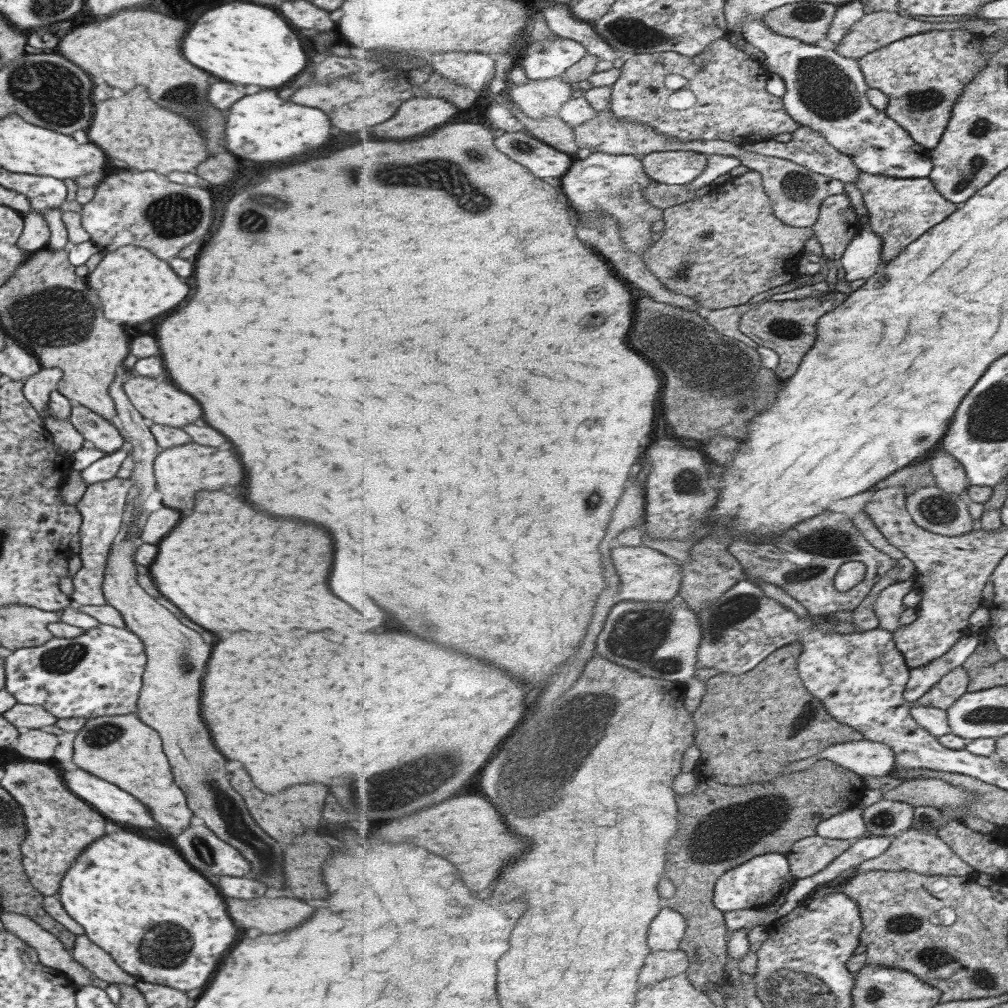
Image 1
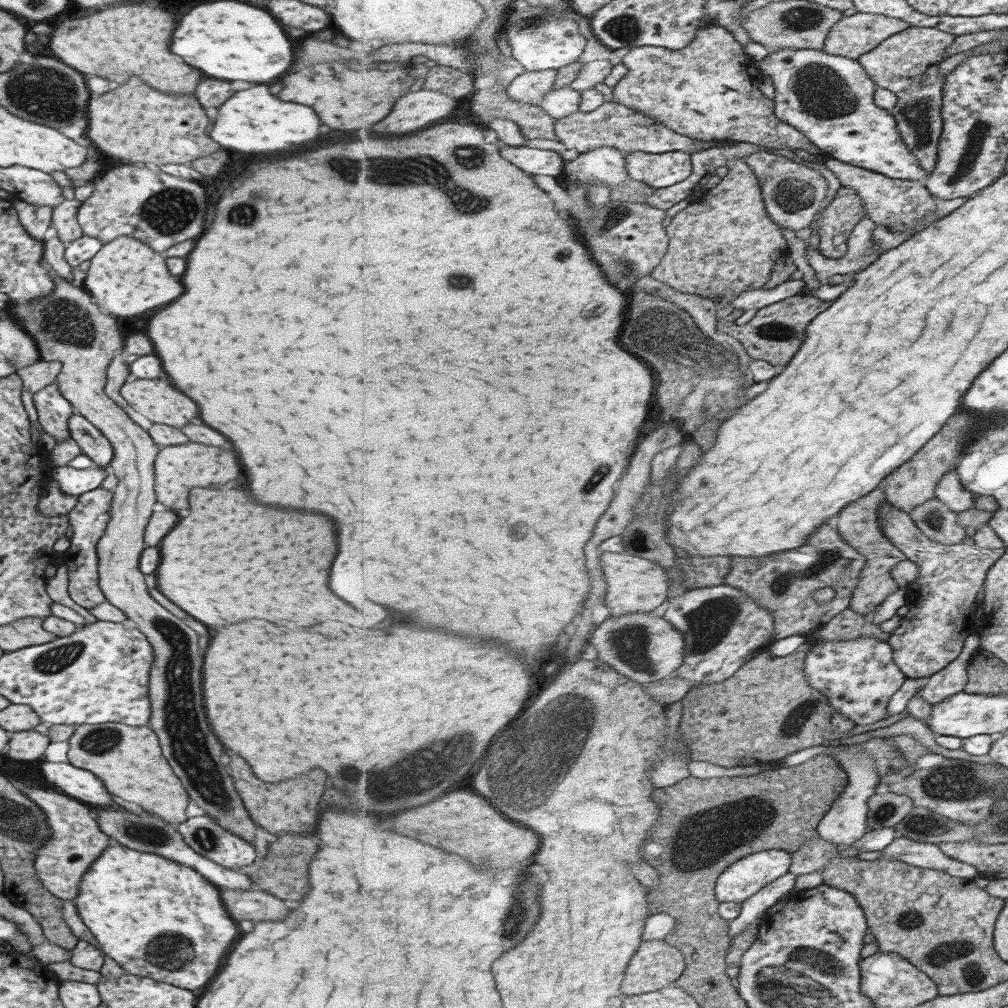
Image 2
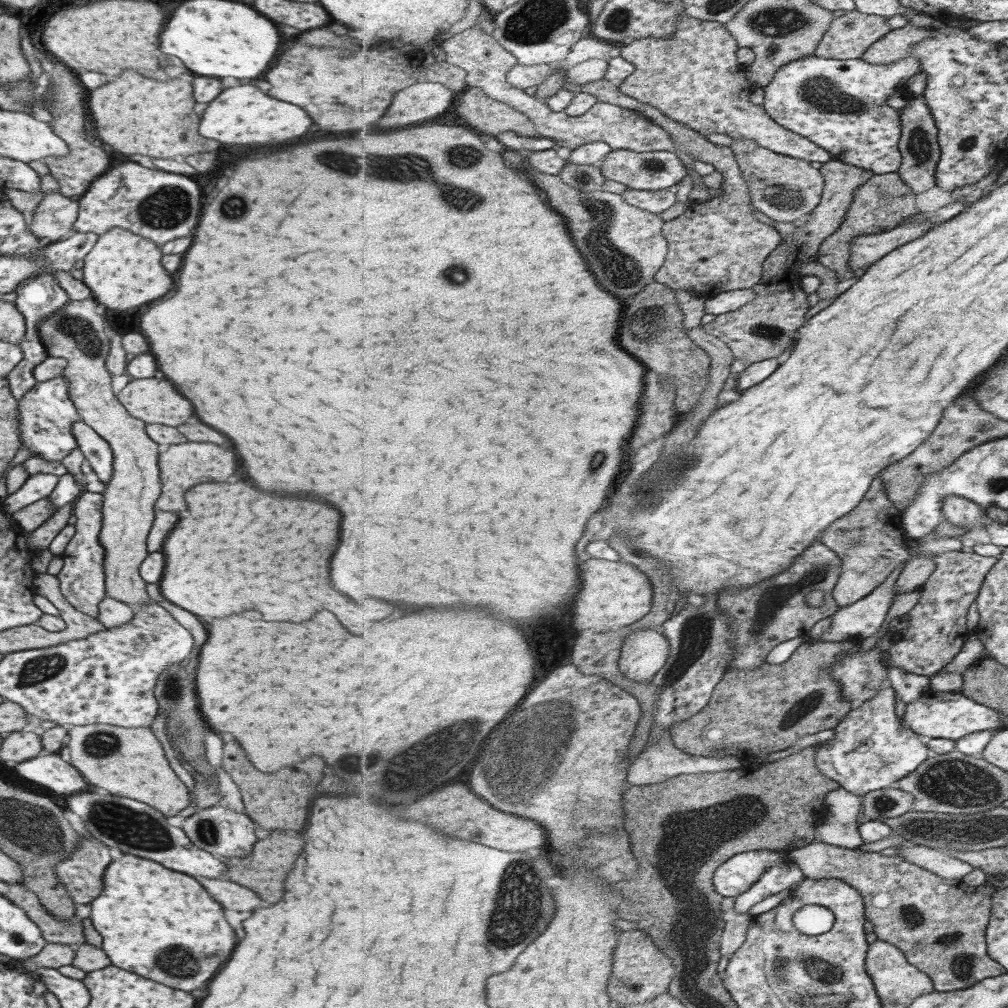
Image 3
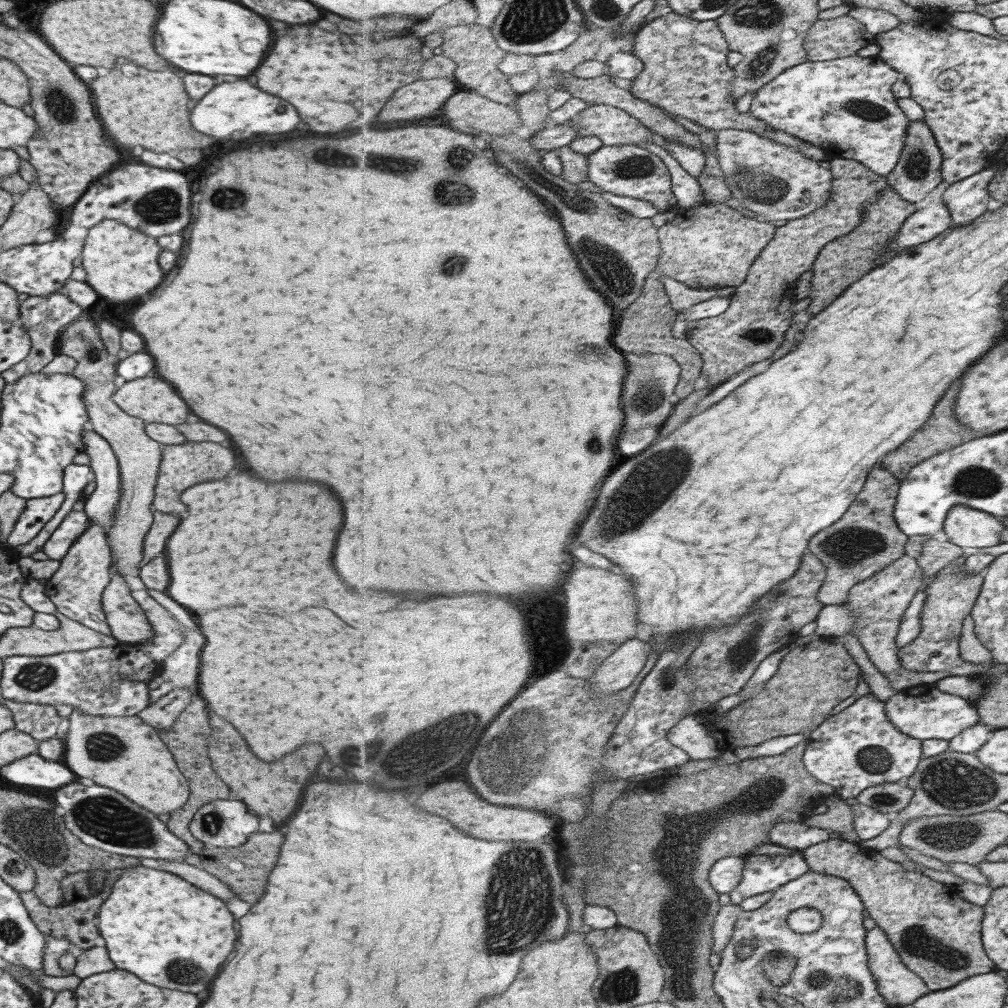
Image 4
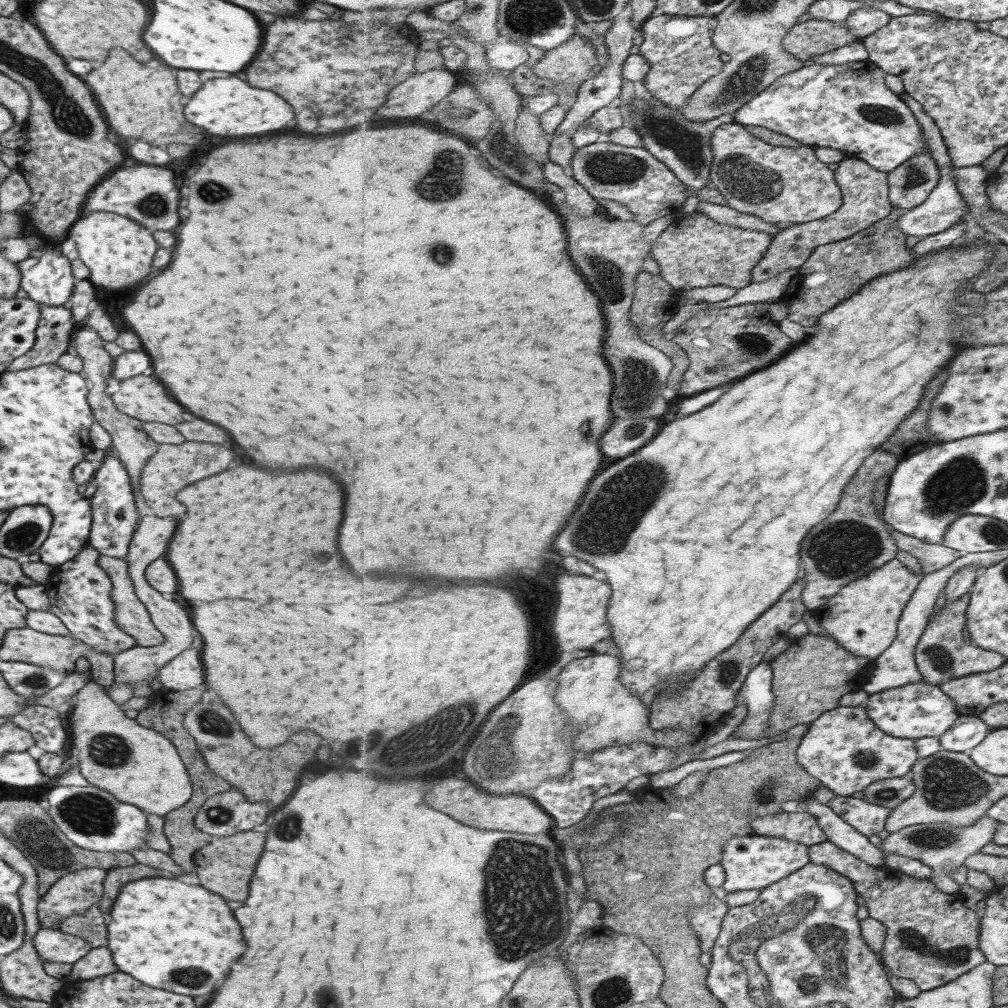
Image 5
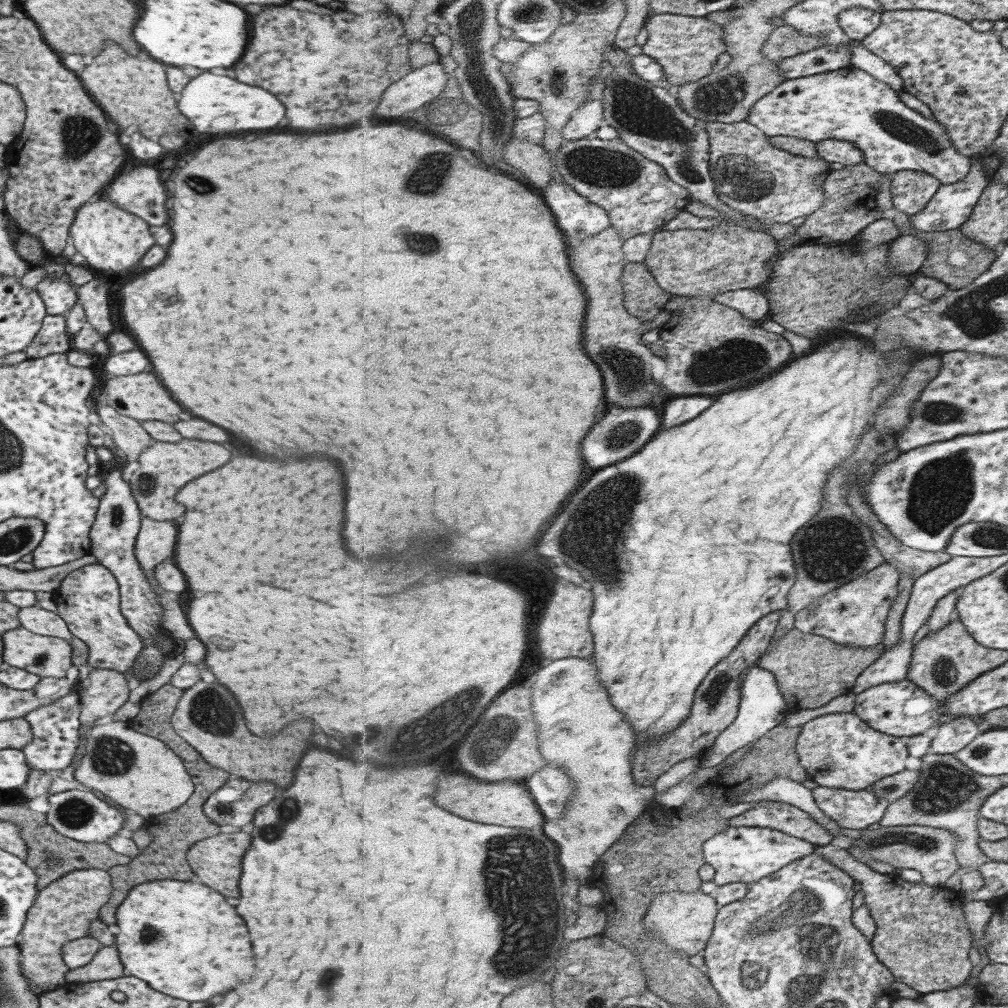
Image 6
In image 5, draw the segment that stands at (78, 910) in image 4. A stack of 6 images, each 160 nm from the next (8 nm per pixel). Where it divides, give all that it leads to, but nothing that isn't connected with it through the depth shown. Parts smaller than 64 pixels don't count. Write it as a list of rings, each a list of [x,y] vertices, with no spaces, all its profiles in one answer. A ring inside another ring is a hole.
[[[92,904],[84,913],[73,913],[72,915],[59,919],[54,924],[54,929],[81,938],[85,942],[88,942],[91,948],[106,947],[106,923],[107,917],[101,911],[101,908],[97,904]]]

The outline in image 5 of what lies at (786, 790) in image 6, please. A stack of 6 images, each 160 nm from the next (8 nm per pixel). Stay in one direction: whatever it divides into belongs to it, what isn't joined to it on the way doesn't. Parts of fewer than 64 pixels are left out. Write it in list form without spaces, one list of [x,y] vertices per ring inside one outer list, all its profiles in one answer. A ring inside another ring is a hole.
[[[815,798],[799,802],[807,804],[808,811],[818,818],[818,823],[827,833],[829,841],[873,867],[886,868],[885,863],[889,858],[883,856],[881,849],[879,850],[868,836],[861,834],[854,826],[843,820],[829,805],[821,804]]]

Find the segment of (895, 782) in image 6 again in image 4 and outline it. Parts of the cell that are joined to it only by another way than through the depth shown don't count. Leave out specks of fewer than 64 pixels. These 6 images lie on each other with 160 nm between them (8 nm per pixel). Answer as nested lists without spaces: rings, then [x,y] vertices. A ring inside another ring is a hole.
[[[885,783],[863,790],[863,793],[858,797],[858,801],[867,806],[872,806],[879,812],[894,816],[912,803],[914,792],[913,788],[907,785]]]

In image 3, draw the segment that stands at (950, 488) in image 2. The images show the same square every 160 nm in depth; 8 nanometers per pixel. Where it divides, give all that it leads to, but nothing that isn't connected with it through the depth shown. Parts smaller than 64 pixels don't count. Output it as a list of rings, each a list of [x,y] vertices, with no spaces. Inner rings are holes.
[[[947,495],[943,501],[944,517],[962,531],[971,530],[981,524],[982,516],[988,516],[985,508],[968,498]]]

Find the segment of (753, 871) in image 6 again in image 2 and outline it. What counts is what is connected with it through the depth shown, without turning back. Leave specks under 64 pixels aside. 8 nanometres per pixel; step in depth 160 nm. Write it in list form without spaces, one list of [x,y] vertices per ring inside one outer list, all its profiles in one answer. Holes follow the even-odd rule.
[[[788,872],[786,876],[764,886],[750,900],[743,902],[742,913],[730,923],[732,940],[733,937],[747,930],[752,922],[763,920],[774,904],[795,890],[795,884],[797,884],[797,875]]]

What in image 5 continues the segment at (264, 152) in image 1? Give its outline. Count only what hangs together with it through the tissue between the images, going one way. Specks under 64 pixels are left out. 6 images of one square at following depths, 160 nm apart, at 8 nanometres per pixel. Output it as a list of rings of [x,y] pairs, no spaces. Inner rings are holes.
[[[229,76],[225,80],[223,78],[207,80],[199,88],[199,92],[195,92],[185,104],[183,116],[187,118],[187,122],[215,136],[255,136],[275,132],[293,120],[291,106],[287,106],[287,102],[283,102],[277,94],[269,90],[251,88],[235,76]]]

